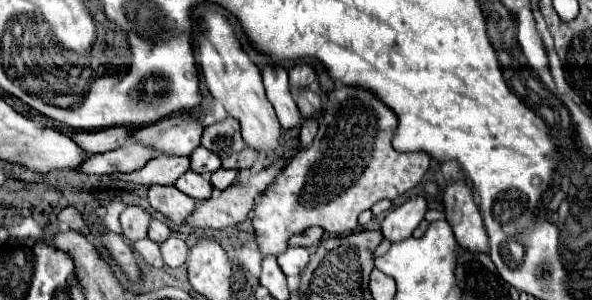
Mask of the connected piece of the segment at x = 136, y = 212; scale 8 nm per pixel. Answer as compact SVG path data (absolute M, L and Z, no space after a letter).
M126 206L124 212L120 214L122 222L122 236L126 238L128 244L134 244L136 240L146 238L146 230L150 224L152 216L146 208L142 206Z

